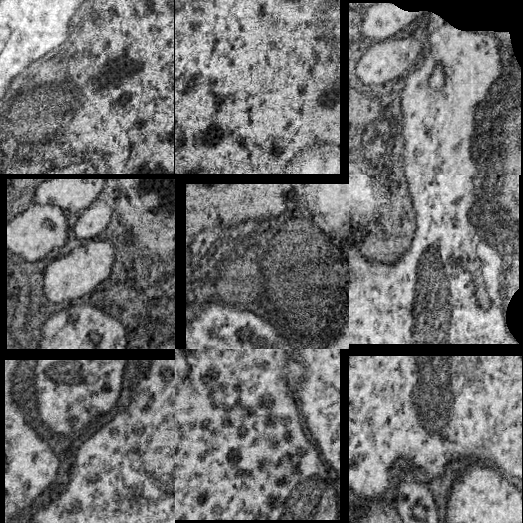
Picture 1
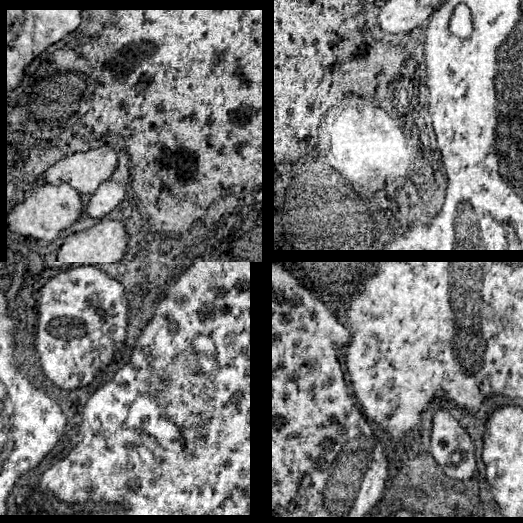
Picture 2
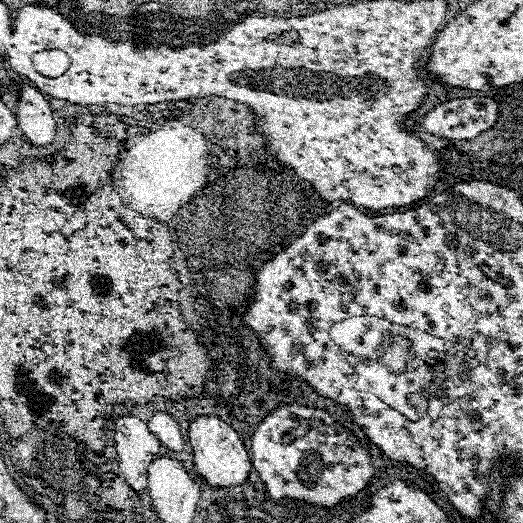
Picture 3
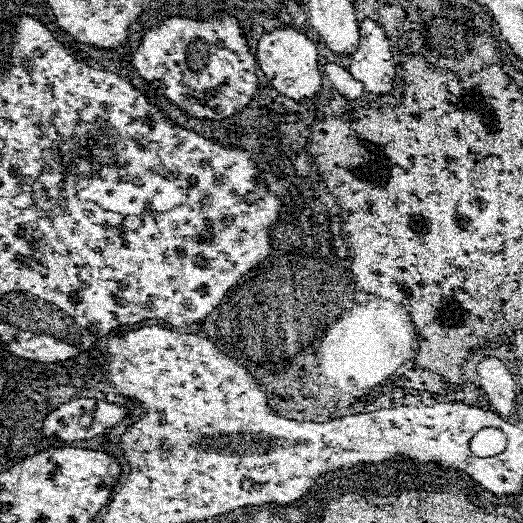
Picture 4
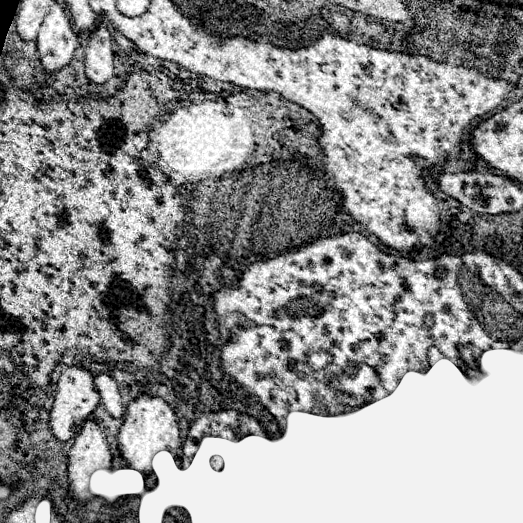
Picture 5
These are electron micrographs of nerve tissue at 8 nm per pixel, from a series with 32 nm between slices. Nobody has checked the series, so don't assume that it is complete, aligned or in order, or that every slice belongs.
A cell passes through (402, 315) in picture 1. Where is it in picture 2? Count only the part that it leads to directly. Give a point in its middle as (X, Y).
(456, 311)

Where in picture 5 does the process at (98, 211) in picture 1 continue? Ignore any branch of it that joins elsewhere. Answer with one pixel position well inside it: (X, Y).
(109, 397)

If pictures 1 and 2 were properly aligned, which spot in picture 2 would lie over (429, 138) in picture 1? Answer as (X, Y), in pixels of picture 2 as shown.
(456, 84)

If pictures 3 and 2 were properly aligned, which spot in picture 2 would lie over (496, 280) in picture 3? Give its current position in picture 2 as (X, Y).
(292, 493)

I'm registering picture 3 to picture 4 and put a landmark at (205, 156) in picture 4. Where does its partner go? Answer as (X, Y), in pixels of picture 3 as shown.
(309, 372)

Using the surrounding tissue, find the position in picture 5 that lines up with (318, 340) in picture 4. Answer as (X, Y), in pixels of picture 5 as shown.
(243, 166)

